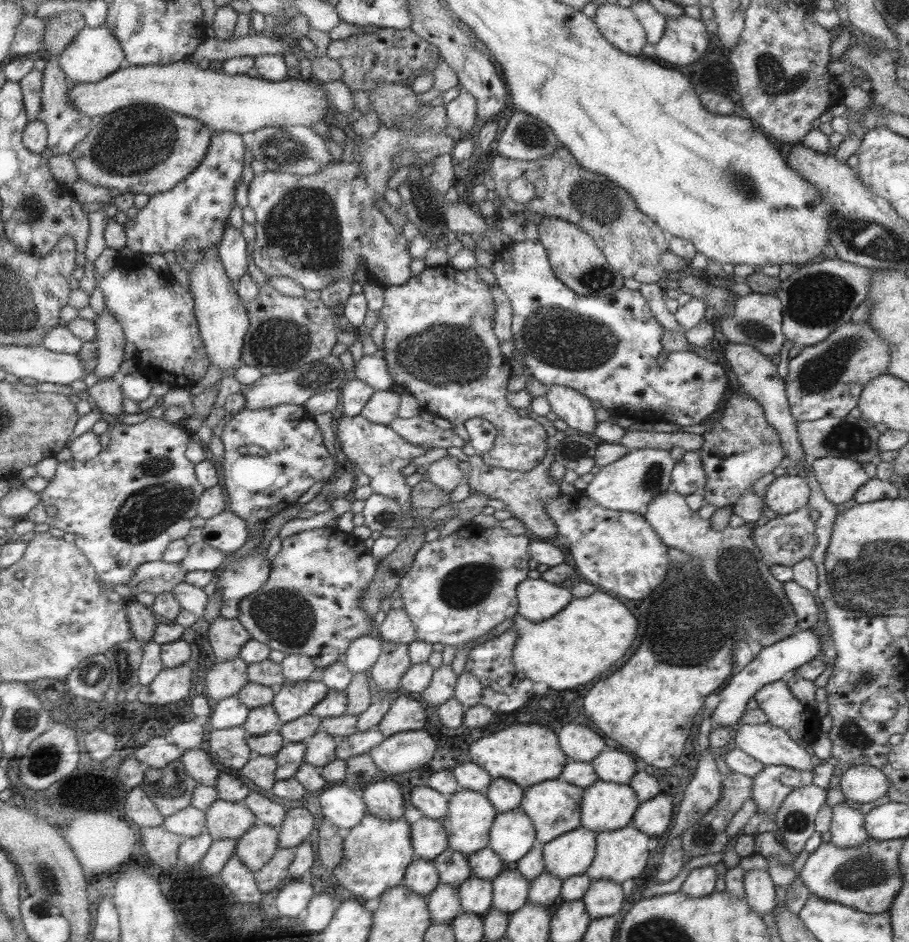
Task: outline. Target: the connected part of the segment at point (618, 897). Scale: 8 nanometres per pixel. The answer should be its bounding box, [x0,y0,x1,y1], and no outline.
[582,878,623,918]

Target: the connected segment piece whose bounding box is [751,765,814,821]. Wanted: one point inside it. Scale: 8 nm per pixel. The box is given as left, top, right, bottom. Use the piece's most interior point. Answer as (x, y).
(770, 785)

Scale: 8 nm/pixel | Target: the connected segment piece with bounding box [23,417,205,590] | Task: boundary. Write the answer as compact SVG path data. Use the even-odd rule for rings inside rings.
M145 417L135 424L115 423L107 430L109 443L91 460L70 459L57 463L53 478L38 492L39 503L23 518L74 534L73 544L94 568L97 580L113 590L115 584L127 583L140 564L161 559L172 540L183 539L190 527L188 521L196 516L197 503L205 488L197 482L194 464L185 458L185 447L193 435L182 423L169 423L163 417ZM47 506L53 506L55 515L47 515Z

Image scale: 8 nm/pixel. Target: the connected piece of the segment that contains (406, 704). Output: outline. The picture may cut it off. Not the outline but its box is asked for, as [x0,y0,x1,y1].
[376,694,425,738]

